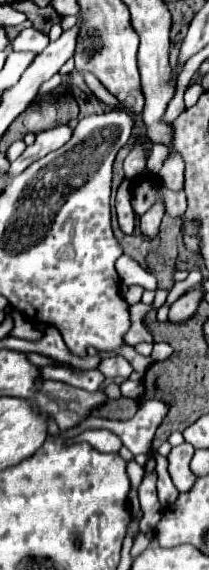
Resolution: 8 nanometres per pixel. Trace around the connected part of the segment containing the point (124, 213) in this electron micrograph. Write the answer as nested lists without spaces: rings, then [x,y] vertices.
[[[123,180],[121,186],[117,188],[115,210],[117,210],[119,228],[121,228],[125,234],[131,234],[131,232],[133,232],[133,226],[135,226],[135,214],[133,214],[133,208],[131,208],[131,204],[129,204],[129,198],[131,198],[131,182],[129,182],[129,180]]]

